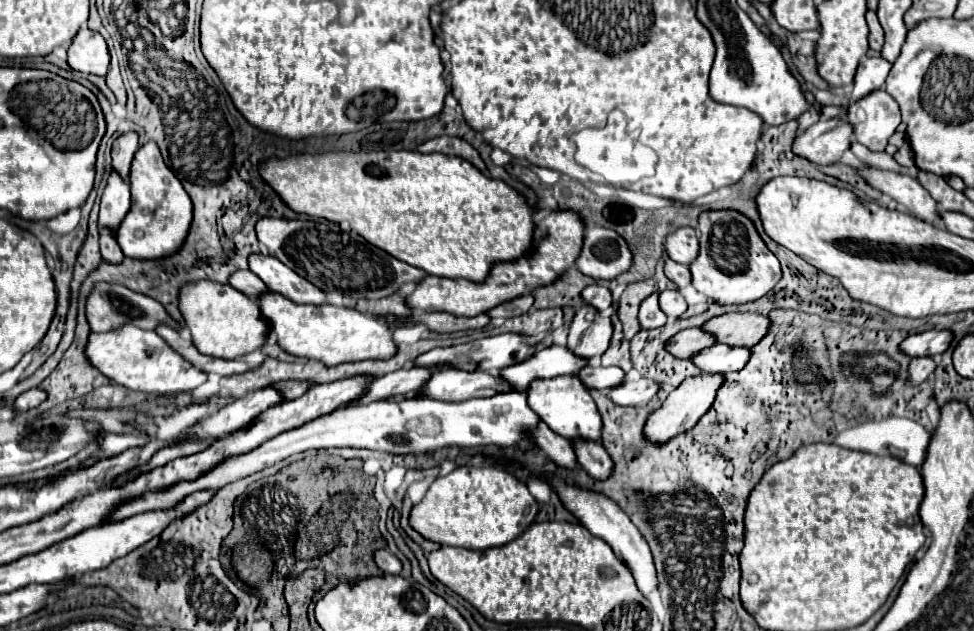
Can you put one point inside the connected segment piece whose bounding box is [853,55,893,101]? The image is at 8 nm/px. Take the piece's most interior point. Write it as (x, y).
(872, 72)

